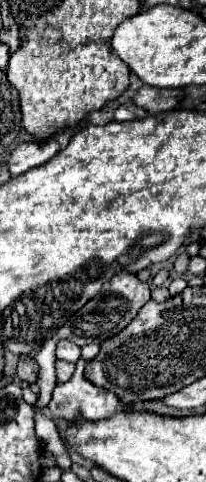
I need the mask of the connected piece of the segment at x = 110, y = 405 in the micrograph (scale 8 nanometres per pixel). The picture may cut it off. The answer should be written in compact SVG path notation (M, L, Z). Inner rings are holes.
M85 361L76 363L73 377L67 383L57 383L53 389L53 397L49 403L49 409L55 417L61 419L73 419L81 415L89 421L105 419L107 415L127 407L125 403L117 401L117 397L103 389L95 387L84 377Z

